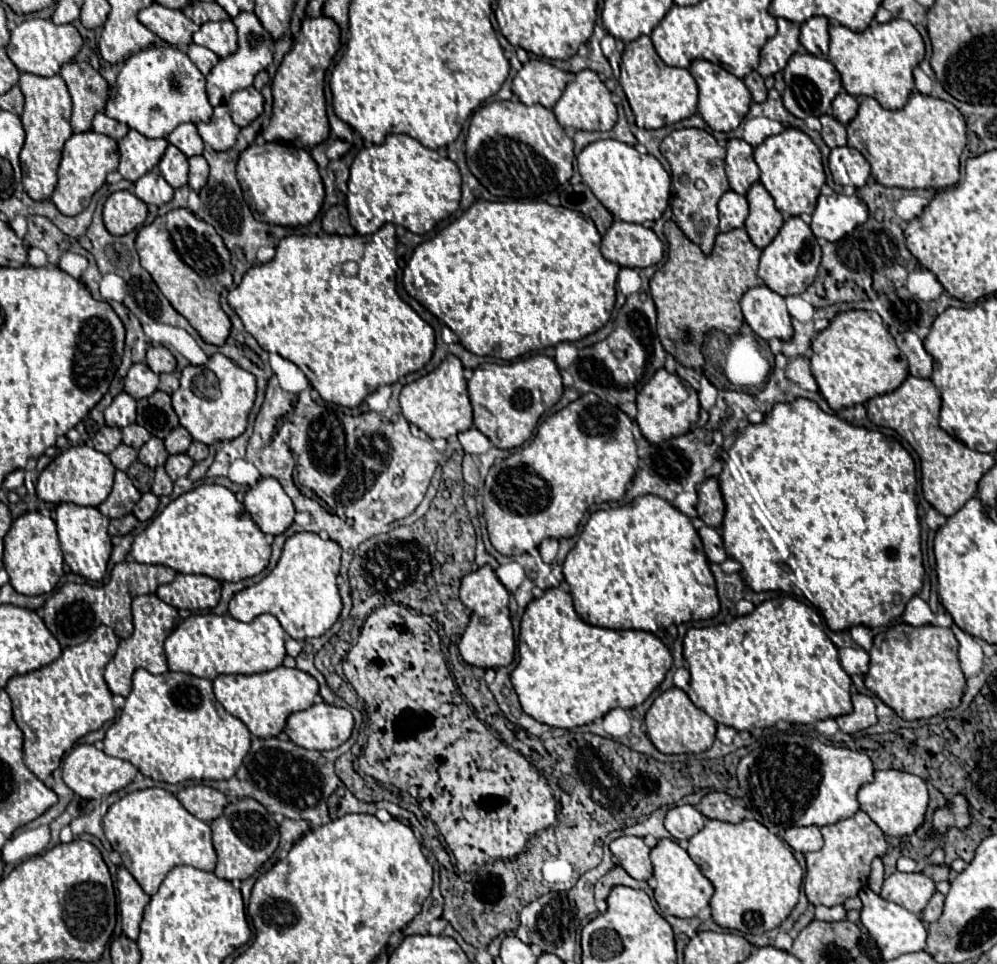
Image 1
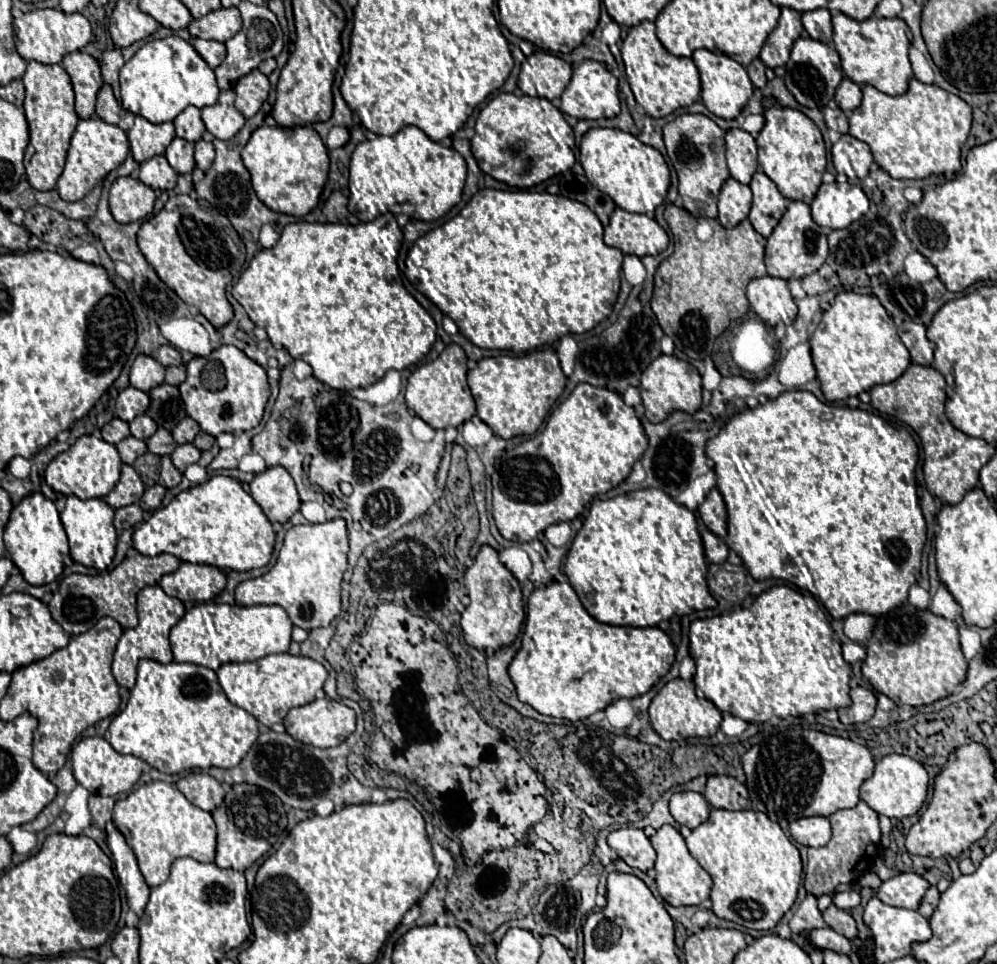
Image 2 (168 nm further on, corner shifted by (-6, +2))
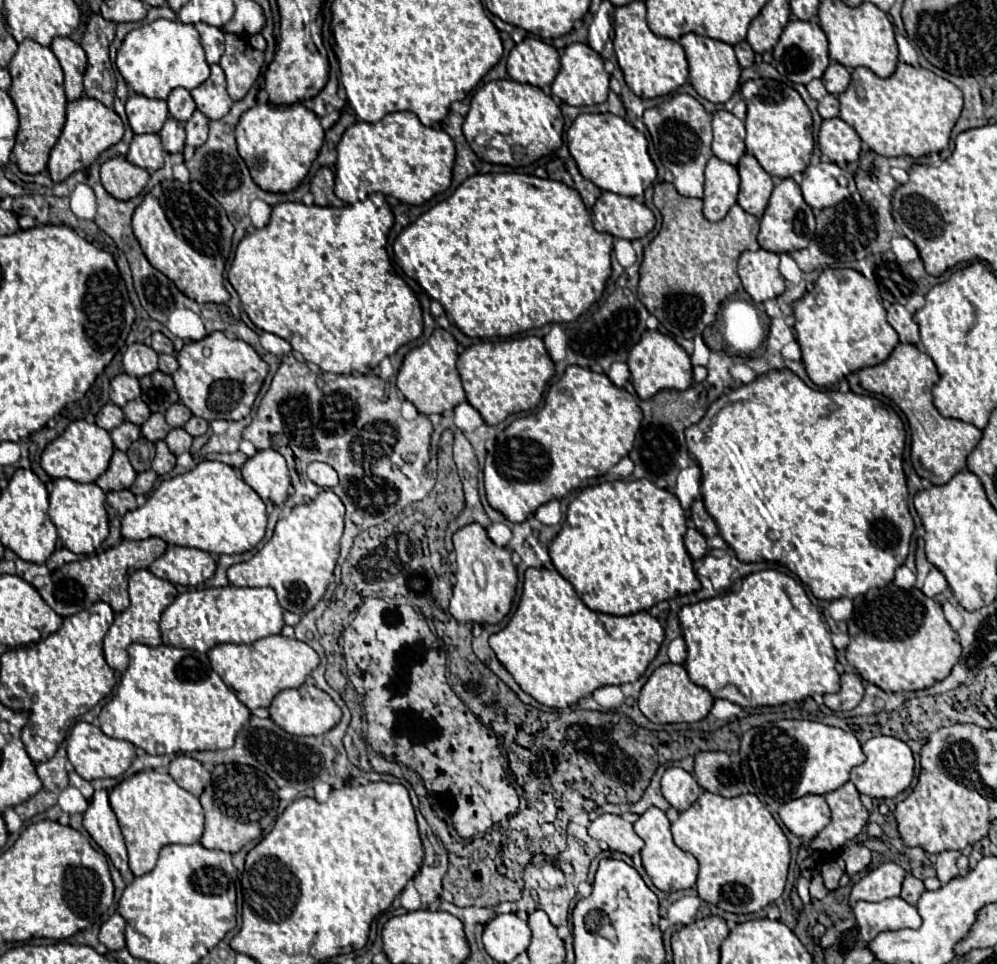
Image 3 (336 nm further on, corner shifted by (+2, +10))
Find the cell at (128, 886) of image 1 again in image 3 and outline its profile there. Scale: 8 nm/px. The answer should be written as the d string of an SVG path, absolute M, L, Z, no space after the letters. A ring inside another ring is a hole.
M108 789L94 791L88 809L84 811L82 825L90 833L90 837L104 849L104 853L112 859L114 867L124 873L128 871L128 855L124 837L120 833L120 825L116 821L116 815L108 803Z

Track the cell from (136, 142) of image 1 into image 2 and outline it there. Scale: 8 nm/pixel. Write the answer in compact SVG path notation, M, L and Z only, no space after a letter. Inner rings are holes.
M136 117L132 129L128 131L130 151L132 151L134 161L144 163L156 155L162 155L174 137L176 133L174 133L172 123L154 125L146 121L144 117Z

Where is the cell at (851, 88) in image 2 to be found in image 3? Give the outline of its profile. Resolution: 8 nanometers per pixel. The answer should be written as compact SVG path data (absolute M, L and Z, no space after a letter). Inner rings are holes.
M832 61L828 65L828 69L824 71L824 75L822 75L822 83L826 85L826 91L828 93L840 95L840 93L846 91L846 87L850 83L850 71L844 65Z

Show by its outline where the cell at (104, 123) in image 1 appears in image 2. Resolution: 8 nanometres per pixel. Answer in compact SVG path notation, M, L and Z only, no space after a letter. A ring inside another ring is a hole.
M104 85L98 93L98 103L96 103L96 115L110 123L110 125L118 125L120 123L120 111L122 107L118 105L116 97L112 95L112 89L108 85Z

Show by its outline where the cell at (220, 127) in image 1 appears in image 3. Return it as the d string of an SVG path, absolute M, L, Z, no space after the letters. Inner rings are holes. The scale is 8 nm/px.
M210 65L210 77L200 87L192 89L192 97L196 101L196 107L208 119L214 119L214 121L224 117L232 107L232 99L226 93L224 71L218 65Z

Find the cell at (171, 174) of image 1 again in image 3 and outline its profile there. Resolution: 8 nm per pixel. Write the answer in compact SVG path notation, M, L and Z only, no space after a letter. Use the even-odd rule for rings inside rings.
M168 117L164 127L160 129L160 139L168 153L180 153L184 149L184 141L186 141L184 123L174 117Z

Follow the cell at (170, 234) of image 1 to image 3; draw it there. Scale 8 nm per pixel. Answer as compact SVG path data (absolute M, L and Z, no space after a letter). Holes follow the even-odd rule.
M176 179L158 183L136 207L132 215L132 229L152 267L162 271L170 281L174 281L184 295L188 295L198 303L226 303L230 299L230 293L224 287L222 273L224 273L224 261L230 255L234 227L228 221L226 211L220 207L220 203L200 183L196 181L180 183Z

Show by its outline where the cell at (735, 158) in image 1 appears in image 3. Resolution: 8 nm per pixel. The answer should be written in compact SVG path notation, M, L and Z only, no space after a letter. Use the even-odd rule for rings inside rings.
M720 109L712 115L712 129L714 129L714 141L712 141L714 155L730 165L738 165L740 157L746 151L744 123L730 111Z

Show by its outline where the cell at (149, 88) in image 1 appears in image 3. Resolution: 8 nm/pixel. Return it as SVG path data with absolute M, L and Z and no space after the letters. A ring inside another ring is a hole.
M156 19L130 31L118 49L116 67L136 93L150 99L166 99L176 87L194 89L210 75L196 27L168 19Z

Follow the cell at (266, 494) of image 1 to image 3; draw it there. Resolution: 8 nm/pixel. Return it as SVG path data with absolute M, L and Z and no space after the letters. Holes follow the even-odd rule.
M274 449L258 451L242 465L244 481L262 497L268 505L280 505L288 497L290 473L284 457Z

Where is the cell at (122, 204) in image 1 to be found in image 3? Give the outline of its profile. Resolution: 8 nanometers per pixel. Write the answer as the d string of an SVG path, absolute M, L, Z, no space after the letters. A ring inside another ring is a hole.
M112 157L100 167L100 179L104 189L116 199L132 199L144 189L150 173L132 165L126 157Z

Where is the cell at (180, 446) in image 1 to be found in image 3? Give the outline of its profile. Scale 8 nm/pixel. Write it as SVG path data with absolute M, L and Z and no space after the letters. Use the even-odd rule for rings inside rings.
M174 403L168 411L166 411L166 423L170 427L184 427L184 423L192 417L190 409L182 403Z

